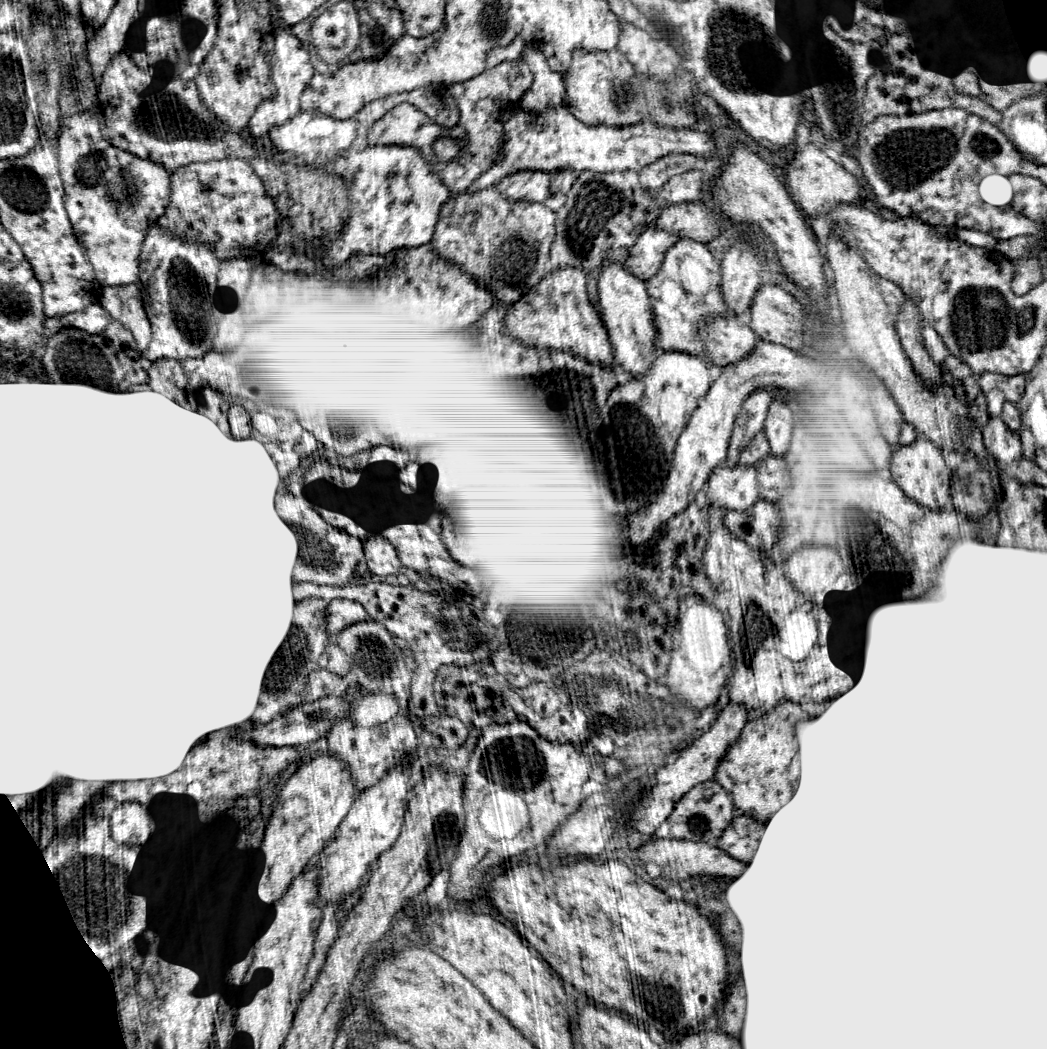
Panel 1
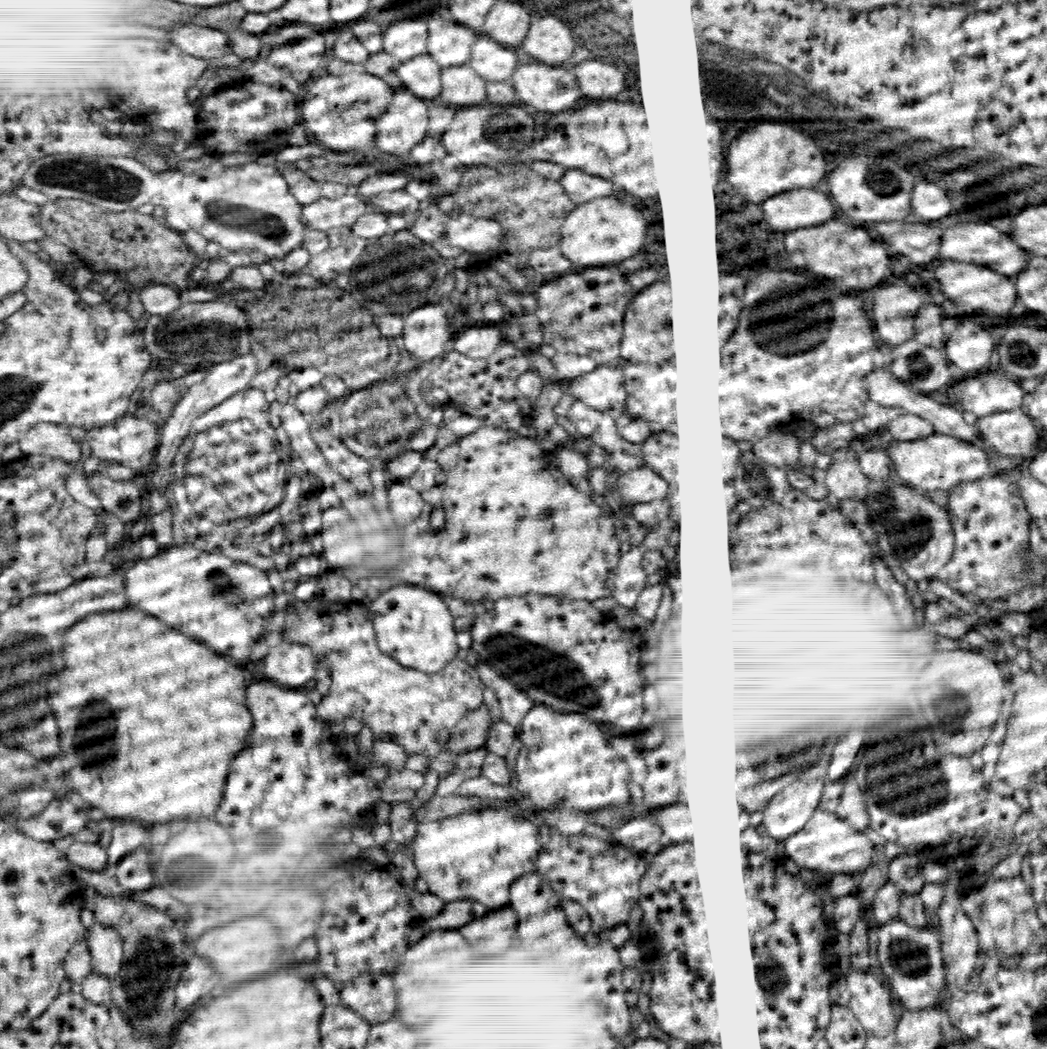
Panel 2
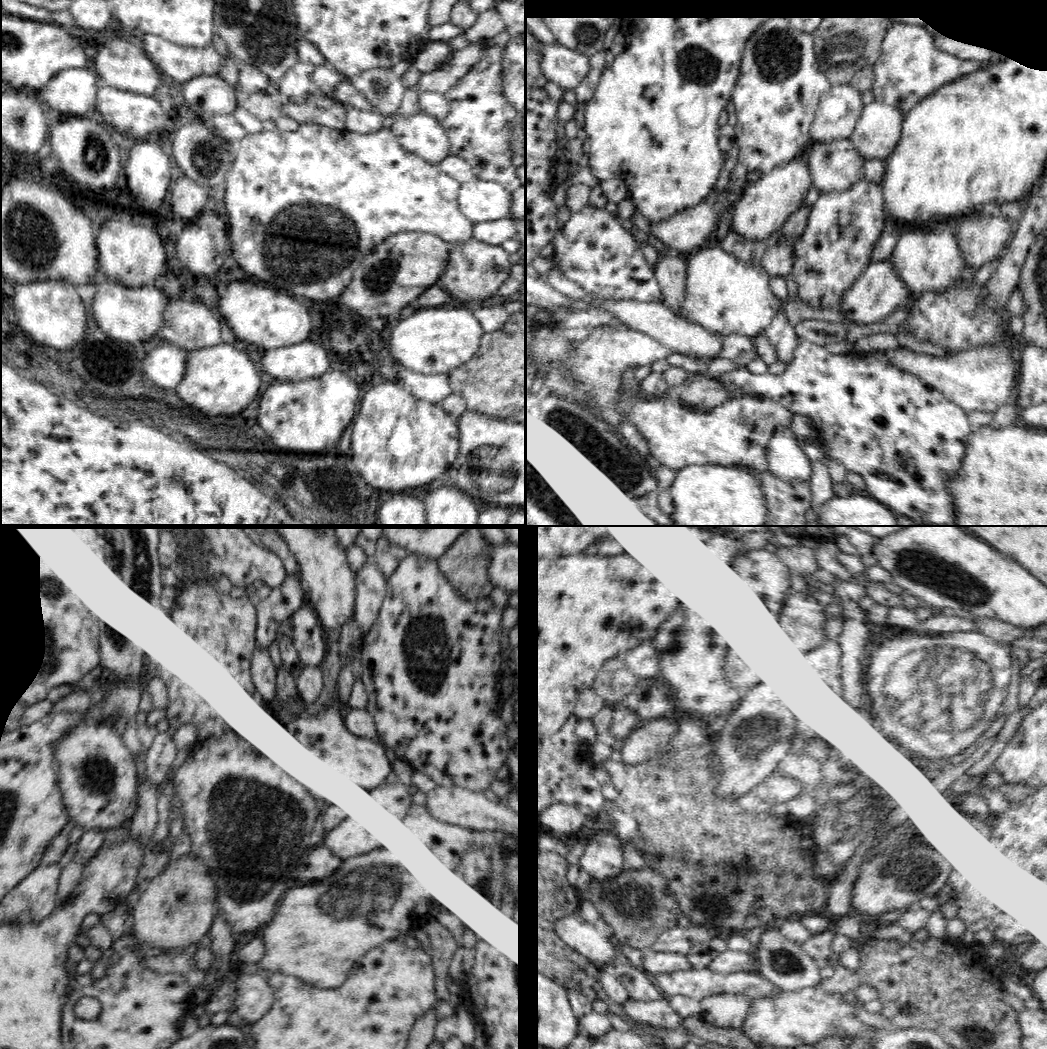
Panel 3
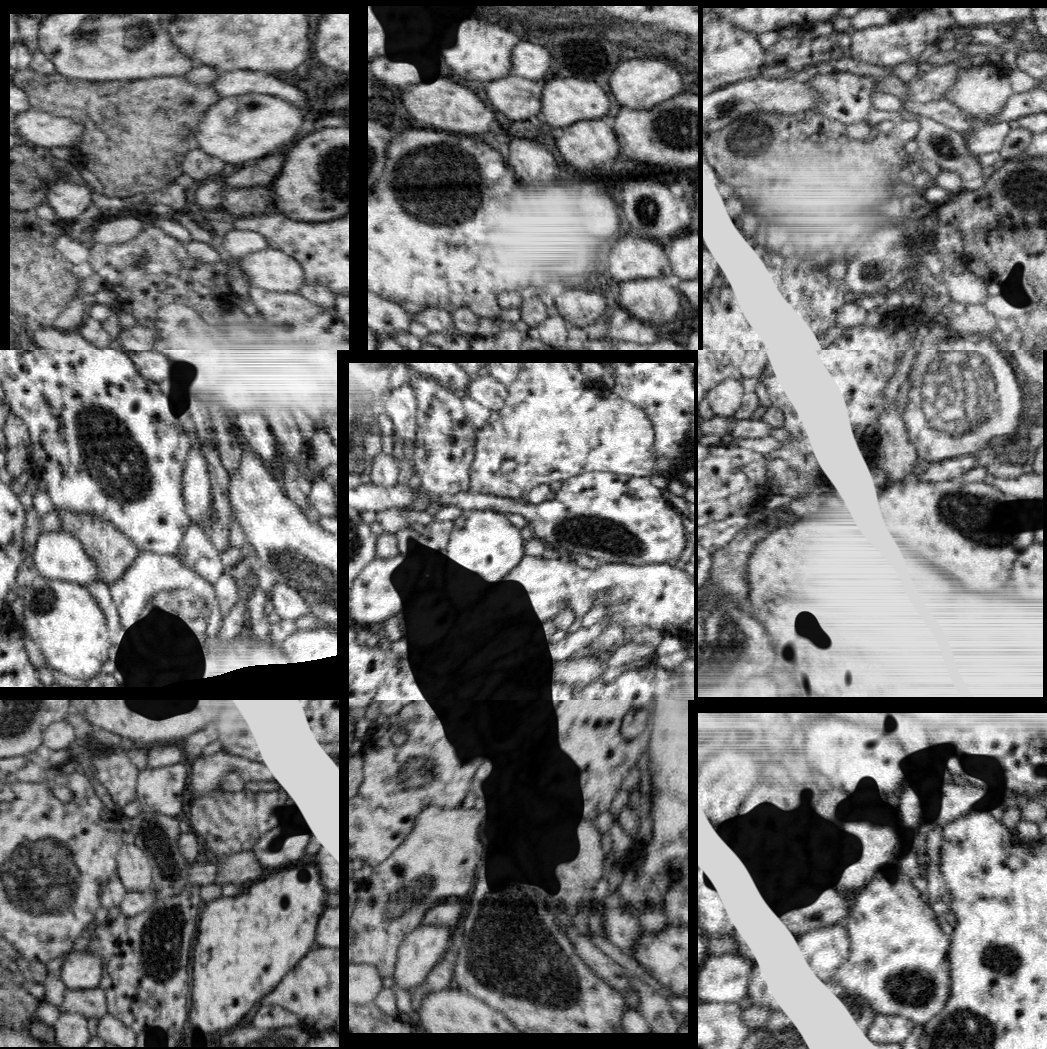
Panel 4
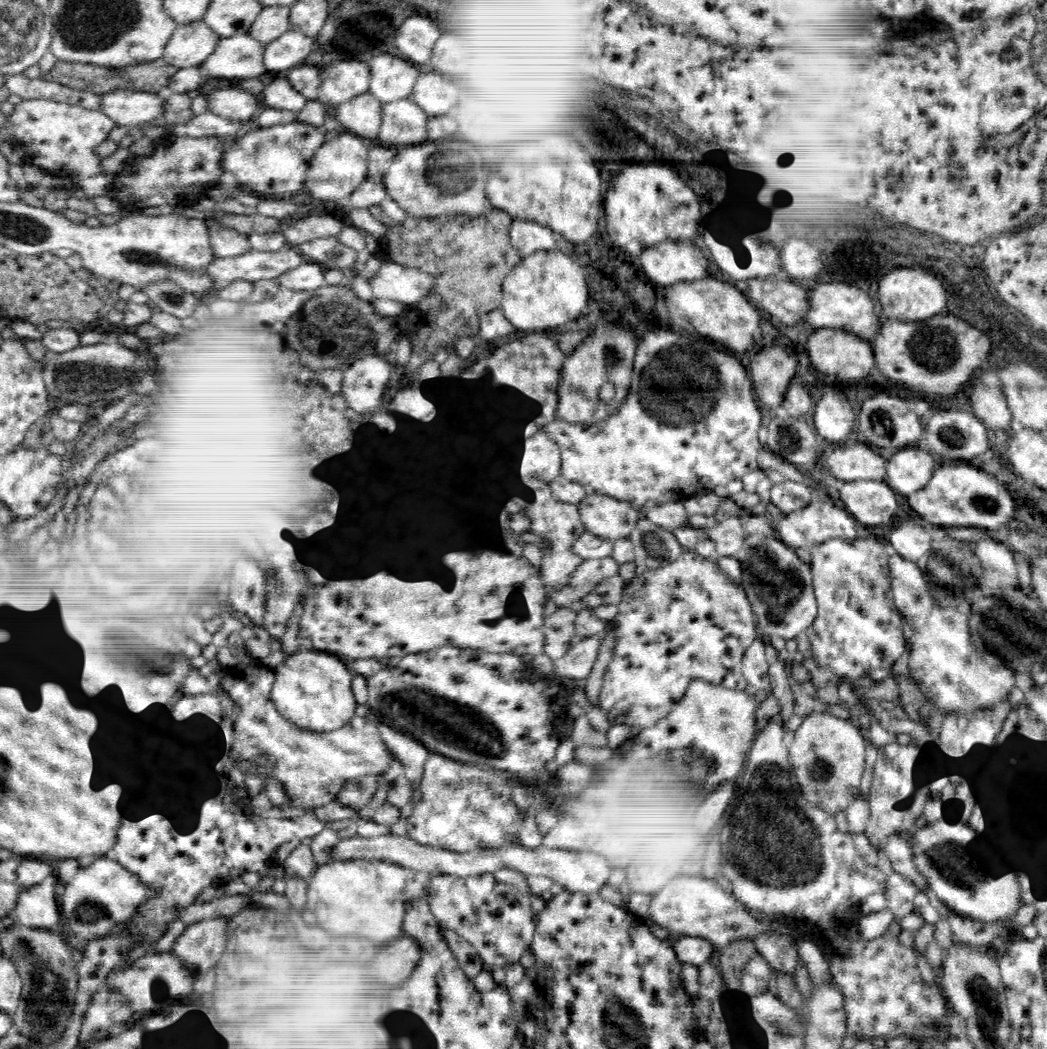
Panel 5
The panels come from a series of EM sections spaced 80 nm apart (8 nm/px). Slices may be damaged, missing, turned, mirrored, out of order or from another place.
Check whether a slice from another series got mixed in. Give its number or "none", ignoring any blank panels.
1

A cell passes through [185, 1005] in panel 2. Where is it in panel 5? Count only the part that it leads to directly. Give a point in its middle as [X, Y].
[106, 1010]

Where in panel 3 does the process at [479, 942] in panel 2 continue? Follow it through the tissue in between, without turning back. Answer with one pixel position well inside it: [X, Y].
[684, 232]

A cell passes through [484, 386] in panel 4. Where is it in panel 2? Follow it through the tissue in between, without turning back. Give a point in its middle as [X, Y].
[429, 480]

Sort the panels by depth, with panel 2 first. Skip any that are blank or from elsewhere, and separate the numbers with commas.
2, 5, 3, 4

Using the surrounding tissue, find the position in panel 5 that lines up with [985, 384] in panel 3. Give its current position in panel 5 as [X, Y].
[93, 882]

